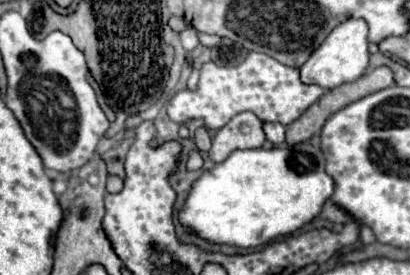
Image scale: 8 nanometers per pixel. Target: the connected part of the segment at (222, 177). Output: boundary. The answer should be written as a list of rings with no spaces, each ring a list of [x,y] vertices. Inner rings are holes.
[[[310,143],[234,151],[192,183],[178,221],[208,243],[248,249],[298,231],[320,213],[332,191],[334,179],[324,171],[324,155]]]

